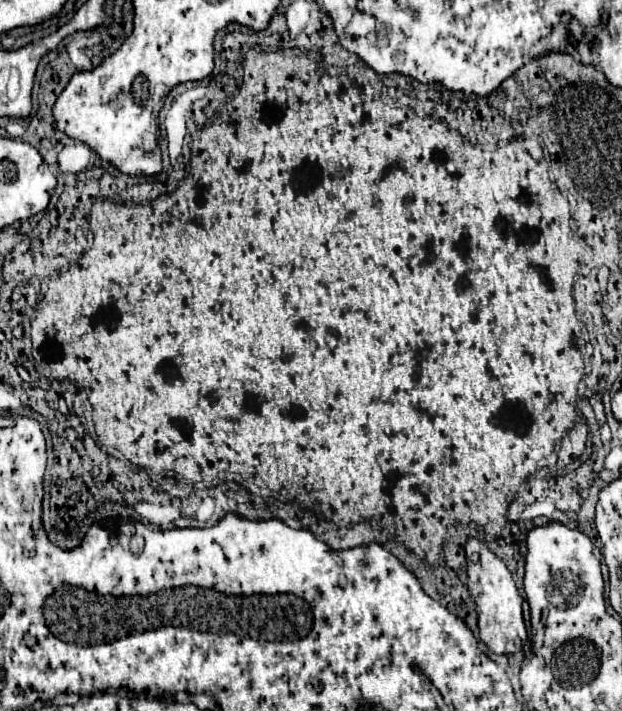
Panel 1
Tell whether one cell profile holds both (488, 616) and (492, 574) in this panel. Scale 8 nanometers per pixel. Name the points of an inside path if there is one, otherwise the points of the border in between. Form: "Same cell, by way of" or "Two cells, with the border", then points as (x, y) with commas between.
Same cell, by way of (497, 591)

